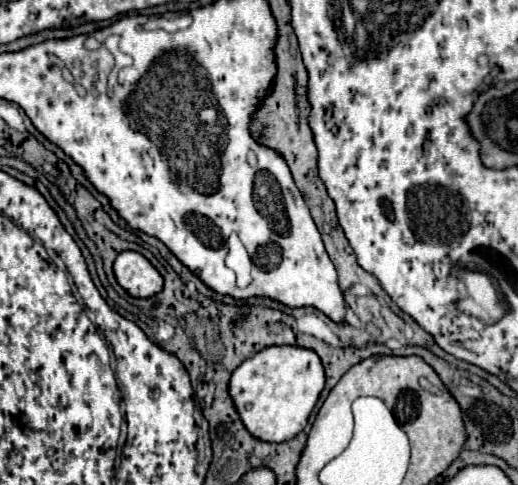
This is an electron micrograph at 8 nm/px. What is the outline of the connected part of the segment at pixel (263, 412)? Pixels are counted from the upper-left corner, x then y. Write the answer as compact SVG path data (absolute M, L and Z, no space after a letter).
M269 346L247 358L229 382L229 396L241 422L251 436L265 442L285 442L297 436L309 420L309 414L325 386L325 372L313 350L295 346Z

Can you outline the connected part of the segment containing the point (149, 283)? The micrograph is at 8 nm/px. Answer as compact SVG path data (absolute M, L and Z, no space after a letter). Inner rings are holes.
M121 252L113 264L115 278L133 298L151 298L163 290L163 278L139 252Z

